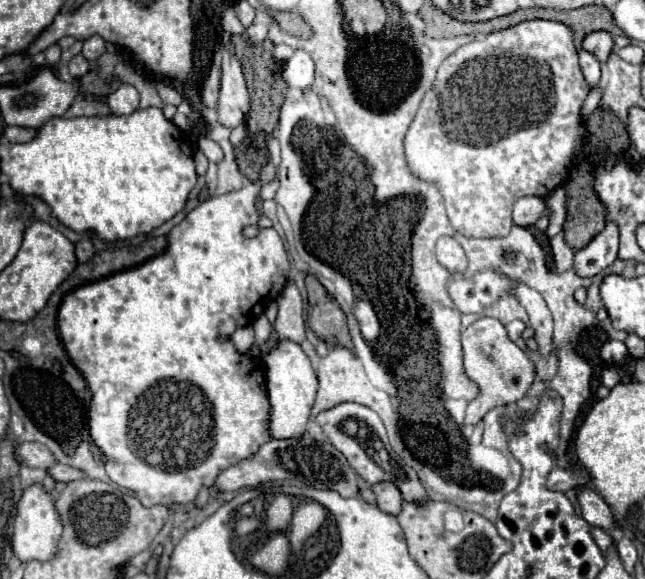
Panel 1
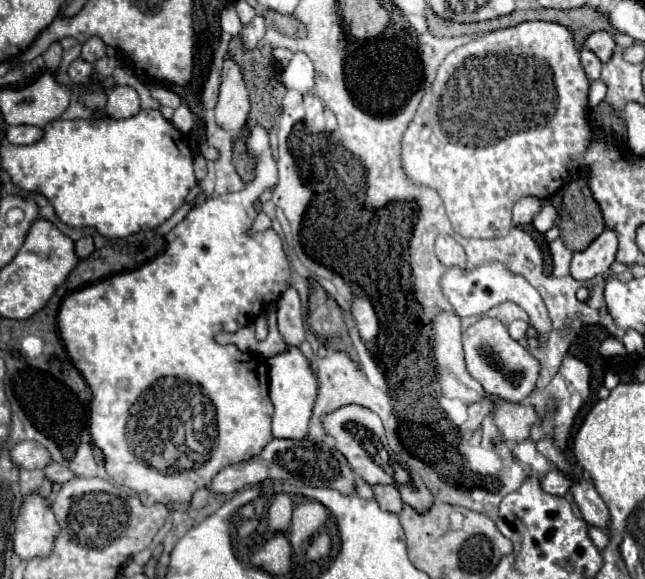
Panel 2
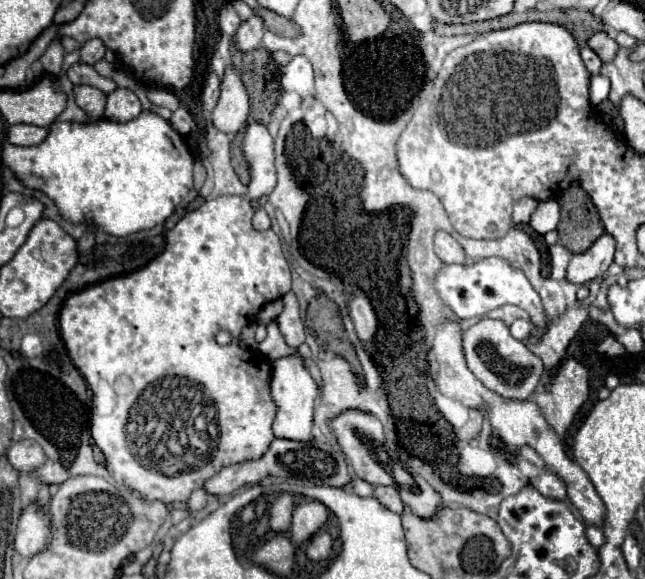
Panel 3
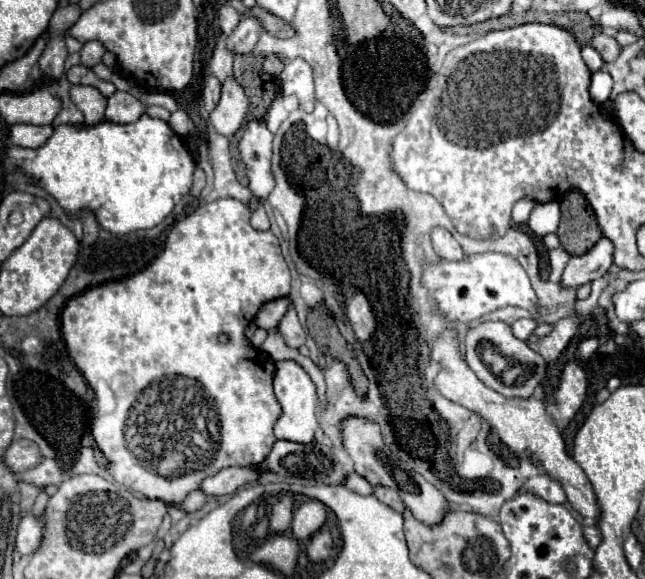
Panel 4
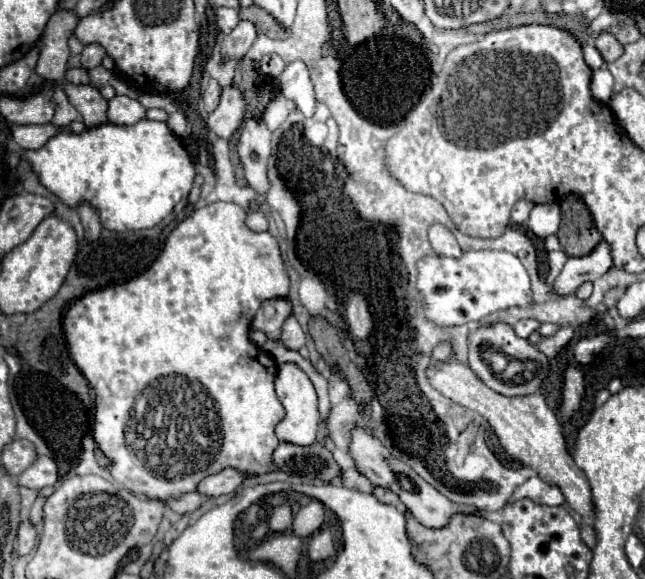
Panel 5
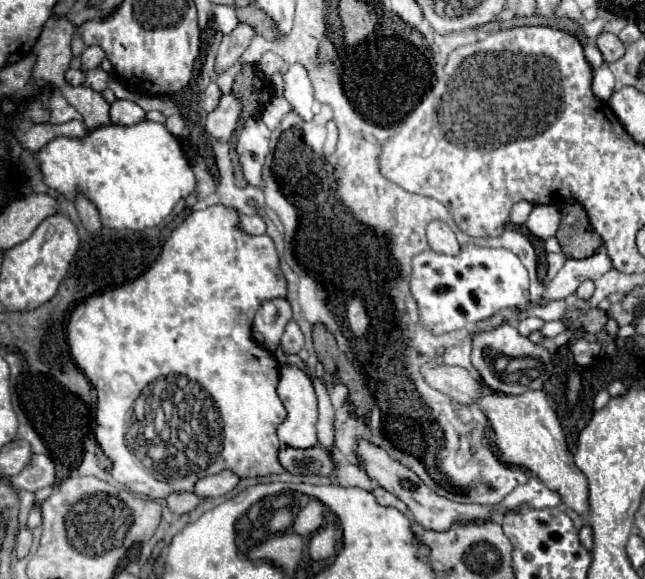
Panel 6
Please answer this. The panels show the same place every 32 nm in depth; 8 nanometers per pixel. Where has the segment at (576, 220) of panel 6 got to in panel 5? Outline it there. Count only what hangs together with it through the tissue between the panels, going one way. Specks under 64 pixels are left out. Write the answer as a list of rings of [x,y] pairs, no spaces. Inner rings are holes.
[[[576,194],[566,196],[560,202],[562,222],[558,230],[560,246],[568,256],[586,256],[600,240],[600,232],[594,226],[592,214],[584,200]]]

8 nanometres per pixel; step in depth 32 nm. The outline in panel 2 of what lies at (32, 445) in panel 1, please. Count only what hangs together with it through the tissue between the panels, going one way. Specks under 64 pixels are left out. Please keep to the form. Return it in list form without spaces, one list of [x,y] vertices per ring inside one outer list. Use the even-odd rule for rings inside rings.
[[[26,440],[26,442],[18,442],[12,446],[12,462],[20,468],[46,468],[46,464],[52,462],[52,456],[50,452],[38,444],[38,442],[32,442],[32,440]]]

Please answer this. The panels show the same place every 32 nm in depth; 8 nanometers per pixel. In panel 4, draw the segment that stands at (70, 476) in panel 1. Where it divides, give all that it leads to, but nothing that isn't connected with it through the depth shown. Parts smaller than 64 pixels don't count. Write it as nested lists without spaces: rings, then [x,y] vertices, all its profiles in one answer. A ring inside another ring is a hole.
[[[44,458],[38,466],[34,466],[28,472],[24,472],[22,478],[26,482],[36,484],[36,486],[50,486],[50,484],[60,484],[66,478],[66,474],[58,466],[58,462],[54,462],[52,458]]]

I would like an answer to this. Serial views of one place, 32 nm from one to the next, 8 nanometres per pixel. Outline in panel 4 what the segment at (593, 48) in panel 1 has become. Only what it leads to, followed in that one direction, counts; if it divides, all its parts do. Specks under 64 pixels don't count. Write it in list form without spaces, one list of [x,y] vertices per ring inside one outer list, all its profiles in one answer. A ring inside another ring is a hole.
[[[602,32],[596,34],[590,44],[592,44],[592,48],[602,56],[604,62],[612,62],[612,60],[616,60],[616,56],[620,54],[620,44],[618,44],[614,38],[610,38],[610,36],[602,34]]]

